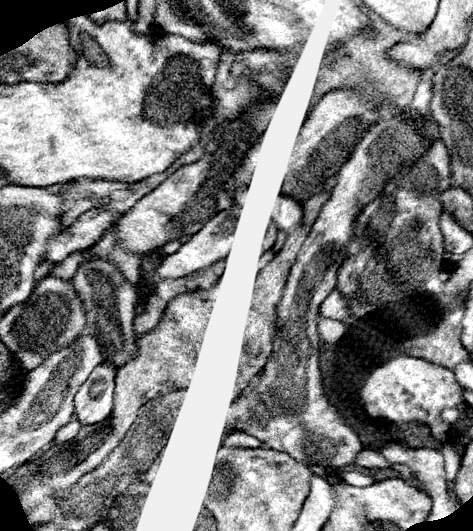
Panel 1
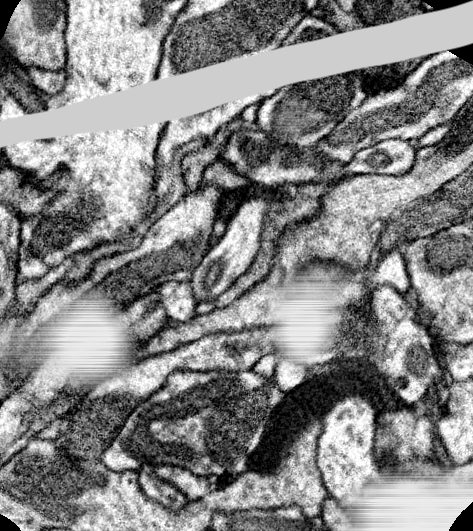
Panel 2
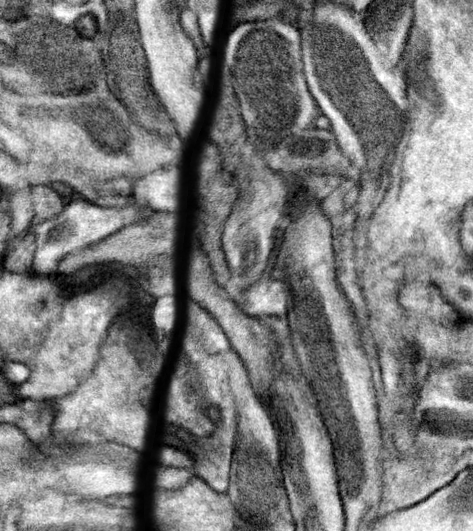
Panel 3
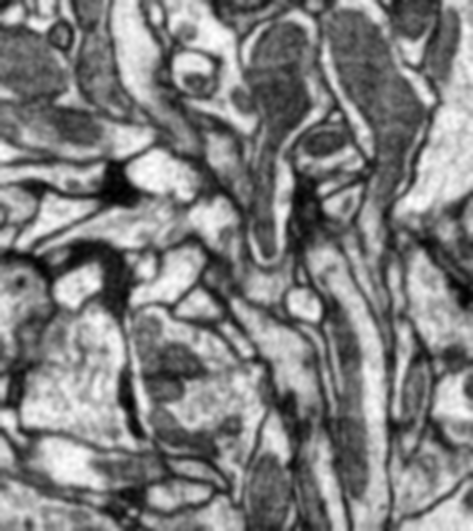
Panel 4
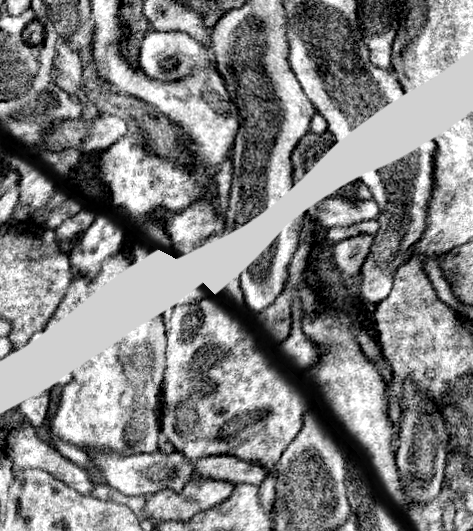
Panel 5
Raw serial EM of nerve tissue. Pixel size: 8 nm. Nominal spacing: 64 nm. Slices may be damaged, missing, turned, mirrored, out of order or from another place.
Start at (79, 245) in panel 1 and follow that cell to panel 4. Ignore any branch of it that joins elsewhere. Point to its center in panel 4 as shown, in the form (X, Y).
(341, 208)

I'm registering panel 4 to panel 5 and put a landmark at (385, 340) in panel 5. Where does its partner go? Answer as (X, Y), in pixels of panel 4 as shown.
(387, 304)

